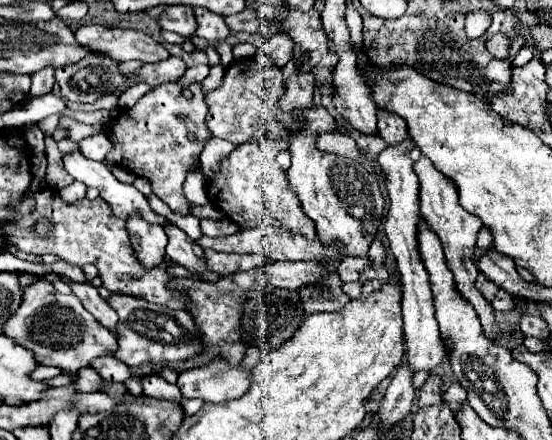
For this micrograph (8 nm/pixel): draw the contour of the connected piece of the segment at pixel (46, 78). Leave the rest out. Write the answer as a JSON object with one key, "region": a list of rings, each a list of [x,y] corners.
{"region":[[[43,67],[41,71],[31,73],[31,79],[33,79],[33,85],[31,85],[31,95],[33,97],[51,93],[51,87],[55,83],[55,69],[53,67]]]}

